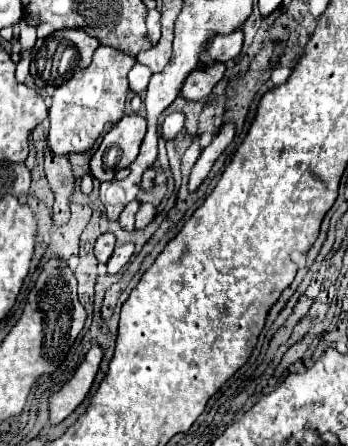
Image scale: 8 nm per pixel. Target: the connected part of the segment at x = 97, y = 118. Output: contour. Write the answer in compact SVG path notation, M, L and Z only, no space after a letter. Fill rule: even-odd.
M97 47L91 65L73 75L69 83L61 85L53 93L53 103L49 109L49 129L47 129L47 147L53 155L71 155L85 153L93 147L107 123L119 123L125 115L125 99L129 93L127 73L135 65L135 59L113 47Z

